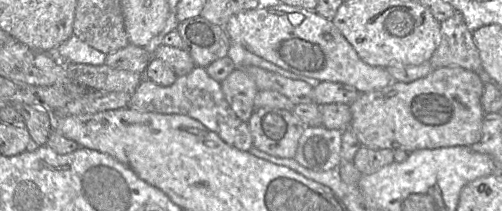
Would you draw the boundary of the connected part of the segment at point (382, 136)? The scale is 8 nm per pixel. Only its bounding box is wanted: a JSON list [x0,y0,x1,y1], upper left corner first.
[349,66,486,149]

